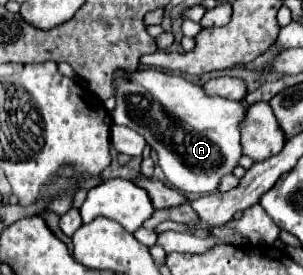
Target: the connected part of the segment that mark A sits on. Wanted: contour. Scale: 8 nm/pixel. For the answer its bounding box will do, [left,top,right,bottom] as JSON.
[112,68,244,194]

